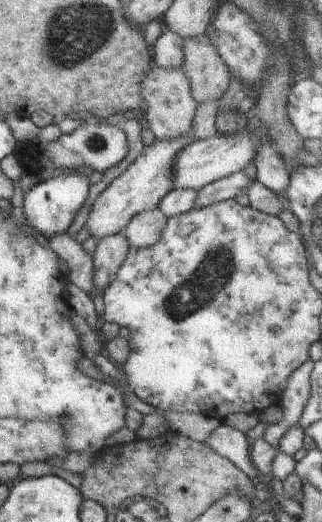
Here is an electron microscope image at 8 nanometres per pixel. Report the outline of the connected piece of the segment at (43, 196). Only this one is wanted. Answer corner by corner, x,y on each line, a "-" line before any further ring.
74,171
70,175
60,175
52,177
47,181
34,184
24,195
24,215
25,221
19,219
19,222
30,231
38,231
40,235
46,238
61,236
67,233
68,227
82,209
82,205
87,201
89,187
95,177
87,178
86,175

